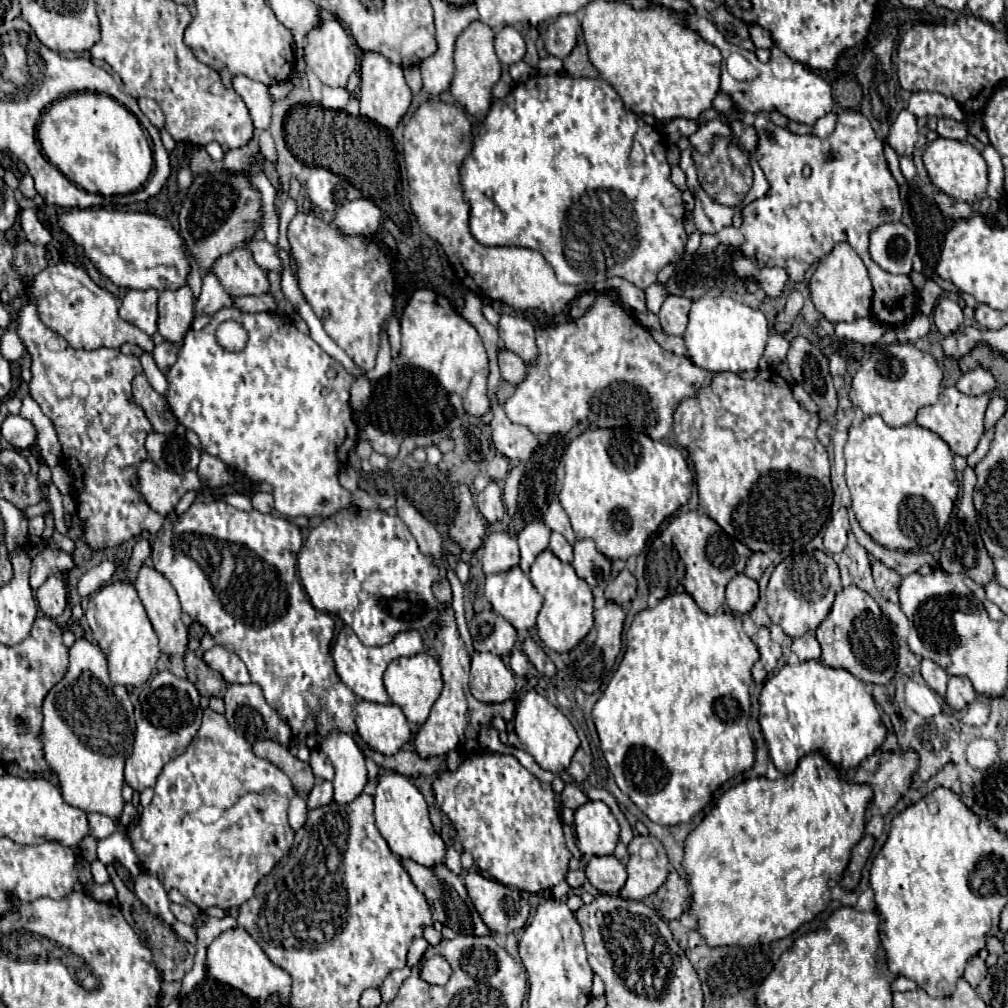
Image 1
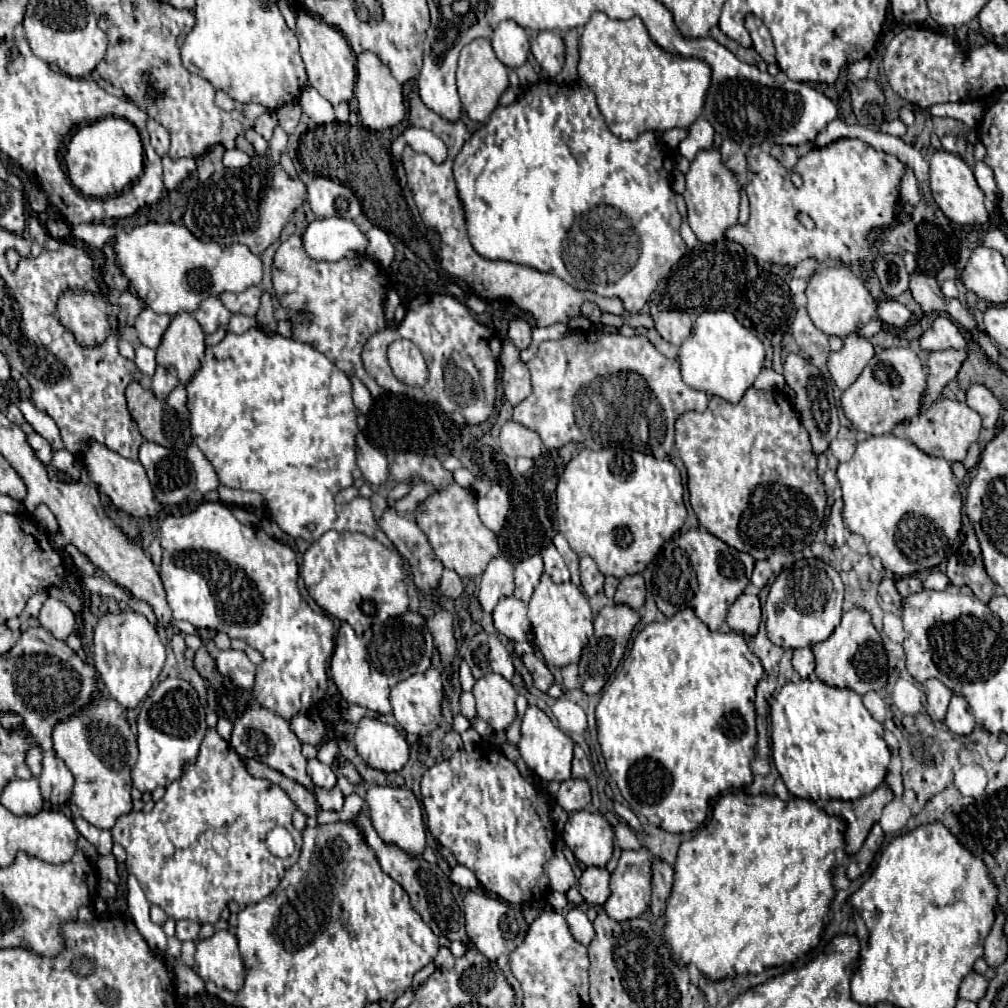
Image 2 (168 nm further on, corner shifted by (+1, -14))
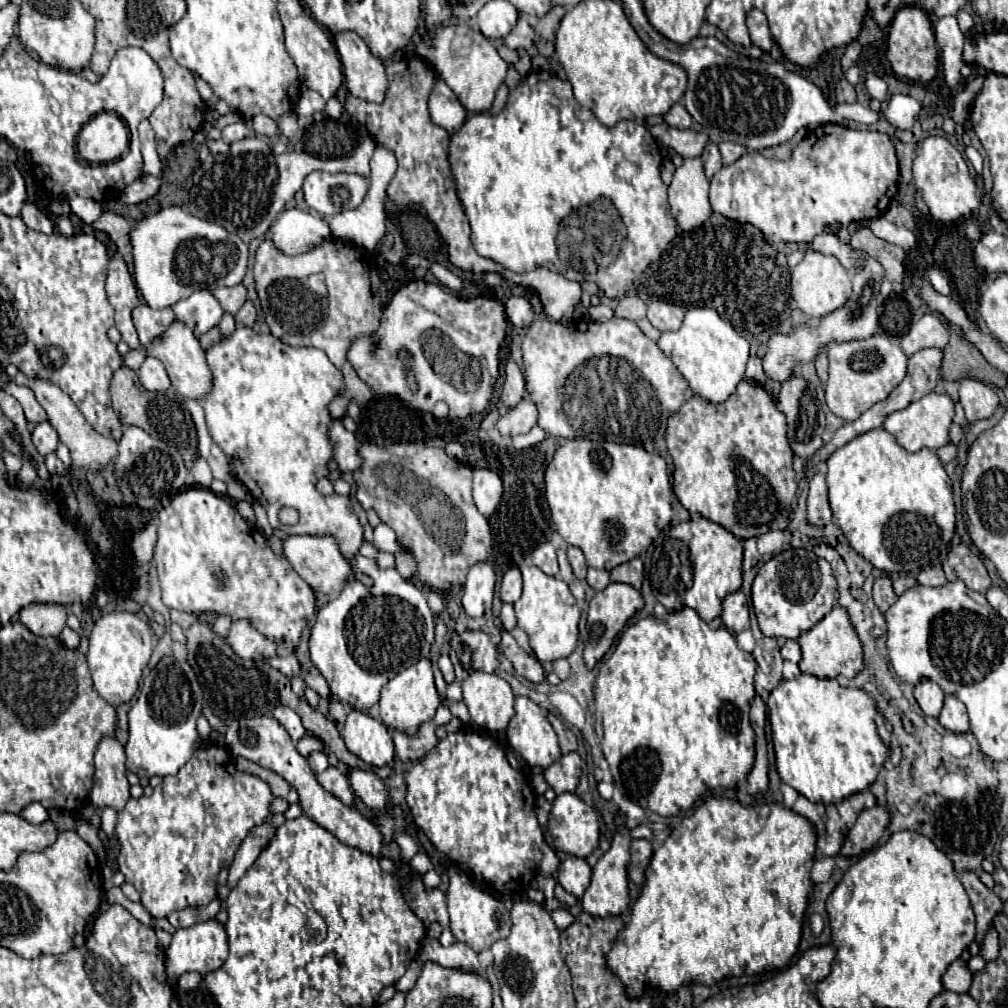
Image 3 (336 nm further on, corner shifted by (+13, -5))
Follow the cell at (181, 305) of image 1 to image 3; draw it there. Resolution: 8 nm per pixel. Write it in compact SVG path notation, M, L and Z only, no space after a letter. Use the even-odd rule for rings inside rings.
M181 320L171 322L165 328L165 332L161 332L149 346L139 346L129 356L125 356L125 366L129 366L131 370L137 370L139 368L139 362L145 356L155 356L155 358L159 358L165 364L167 374L171 378L171 384L175 386L175 390L183 398L201 398L211 388L211 372L207 370L205 352L201 348L197 336L193 334L193 330L185 322L181 322Z

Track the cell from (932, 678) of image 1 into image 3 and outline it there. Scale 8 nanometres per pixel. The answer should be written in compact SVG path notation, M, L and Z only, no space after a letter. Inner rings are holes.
M921 680L915 686L915 700L919 704L919 708L923 710L923 714L929 716L939 716L939 710L943 706L943 690L937 682L933 680Z

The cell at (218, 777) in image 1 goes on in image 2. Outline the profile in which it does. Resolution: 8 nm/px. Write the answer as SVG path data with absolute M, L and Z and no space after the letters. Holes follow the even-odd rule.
M209 729L197 761L187 765L183 777L167 787L165 797L155 803L153 811L131 811L121 815L111 829L111 835L115 843L125 847L127 871L137 877L149 903L159 905L169 919L187 919L203 925L217 923L229 901L237 901L241 907L245 907L265 899L279 885L279 879L299 859L301 851L301 833L291 825L293 811L293 801L279 785L249 775L235 749L221 739L215 729ZM273 827L285 827L293 835L295 853L291 857L279 859L269 853L265 837Z

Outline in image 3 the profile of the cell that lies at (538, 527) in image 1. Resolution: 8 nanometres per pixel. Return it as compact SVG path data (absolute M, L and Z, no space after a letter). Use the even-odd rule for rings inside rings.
M517 566L509 568L509 570L503 574L499 594L501 594L501 600L503 600L503 602L515 602L515 600L521 596L521 572L519 572Z

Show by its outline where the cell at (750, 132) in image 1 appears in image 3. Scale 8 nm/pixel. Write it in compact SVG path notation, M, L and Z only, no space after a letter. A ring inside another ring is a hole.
M709 140L703 148L703 164L705 164L705 174L707 178L713 178L713 174L717 174L721 168L723 168L723 162L721 162L721 152L719 152L719 146L715 140Z

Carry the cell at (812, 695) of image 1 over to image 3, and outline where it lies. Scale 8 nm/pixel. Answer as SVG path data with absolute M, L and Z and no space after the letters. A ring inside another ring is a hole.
M801 674L791 680L781 680L769 694L769 724L775 748L775 766L785 784L795 788L811 802L841 802L843 798L869 788L887 760L887 746L881 742L875 716L875 702L859 688L841 686L837 680L821 680L811 674Z

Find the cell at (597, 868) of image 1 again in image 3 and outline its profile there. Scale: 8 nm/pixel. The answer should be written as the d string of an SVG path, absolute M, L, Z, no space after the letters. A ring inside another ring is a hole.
M571 856L559 866L557 882L577 898L581 898L585 894L589 880L591 880L591 866L583 858Z

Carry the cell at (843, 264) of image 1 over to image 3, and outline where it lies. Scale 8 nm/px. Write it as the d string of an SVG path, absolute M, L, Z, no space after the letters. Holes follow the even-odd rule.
M809 250L801 264L797 264L791 272L791 296L805 316L823 318L845 306L851 296L851 280L835 256L823 256Z

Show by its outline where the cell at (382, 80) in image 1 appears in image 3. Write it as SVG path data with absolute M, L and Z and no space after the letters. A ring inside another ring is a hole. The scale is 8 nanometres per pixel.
M355 32L337 34L335 46L343 64L345 86L349 94L365 102L381 104L389 86L383 62L371 56L367 44Z

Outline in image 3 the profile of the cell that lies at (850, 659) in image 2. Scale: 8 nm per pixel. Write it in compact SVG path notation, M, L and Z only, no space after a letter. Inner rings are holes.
M839 604L823 620L819 620L811 630L803 632L797 642L799 642L801 652L803 652L803 658L799 662L799 668L801 668L803 674L813 674L817 678L839 678L839 676L843 676L845 680L851 680L863 670L863 646L861 646L861 640L859 640L853 624L849 620L847 610L843 606L839 606Z

